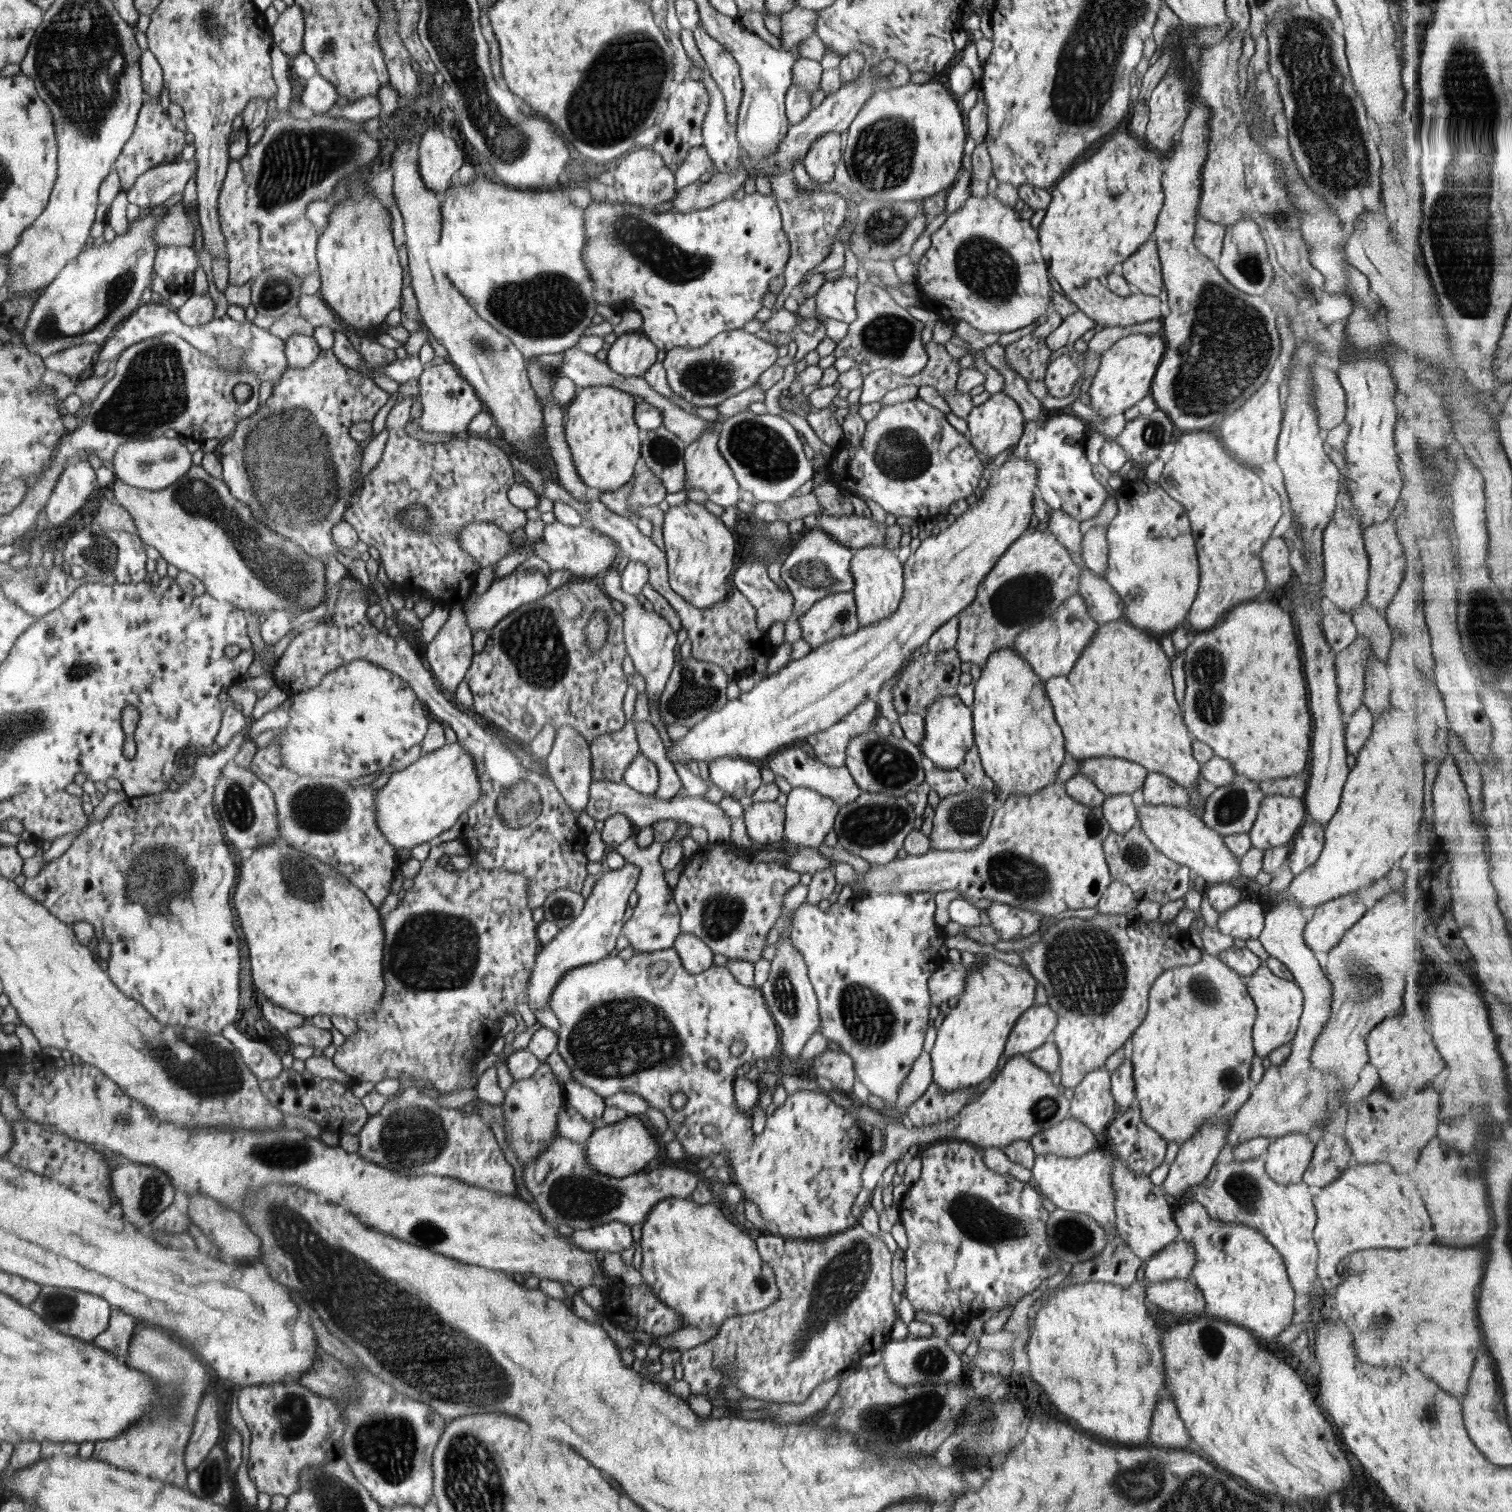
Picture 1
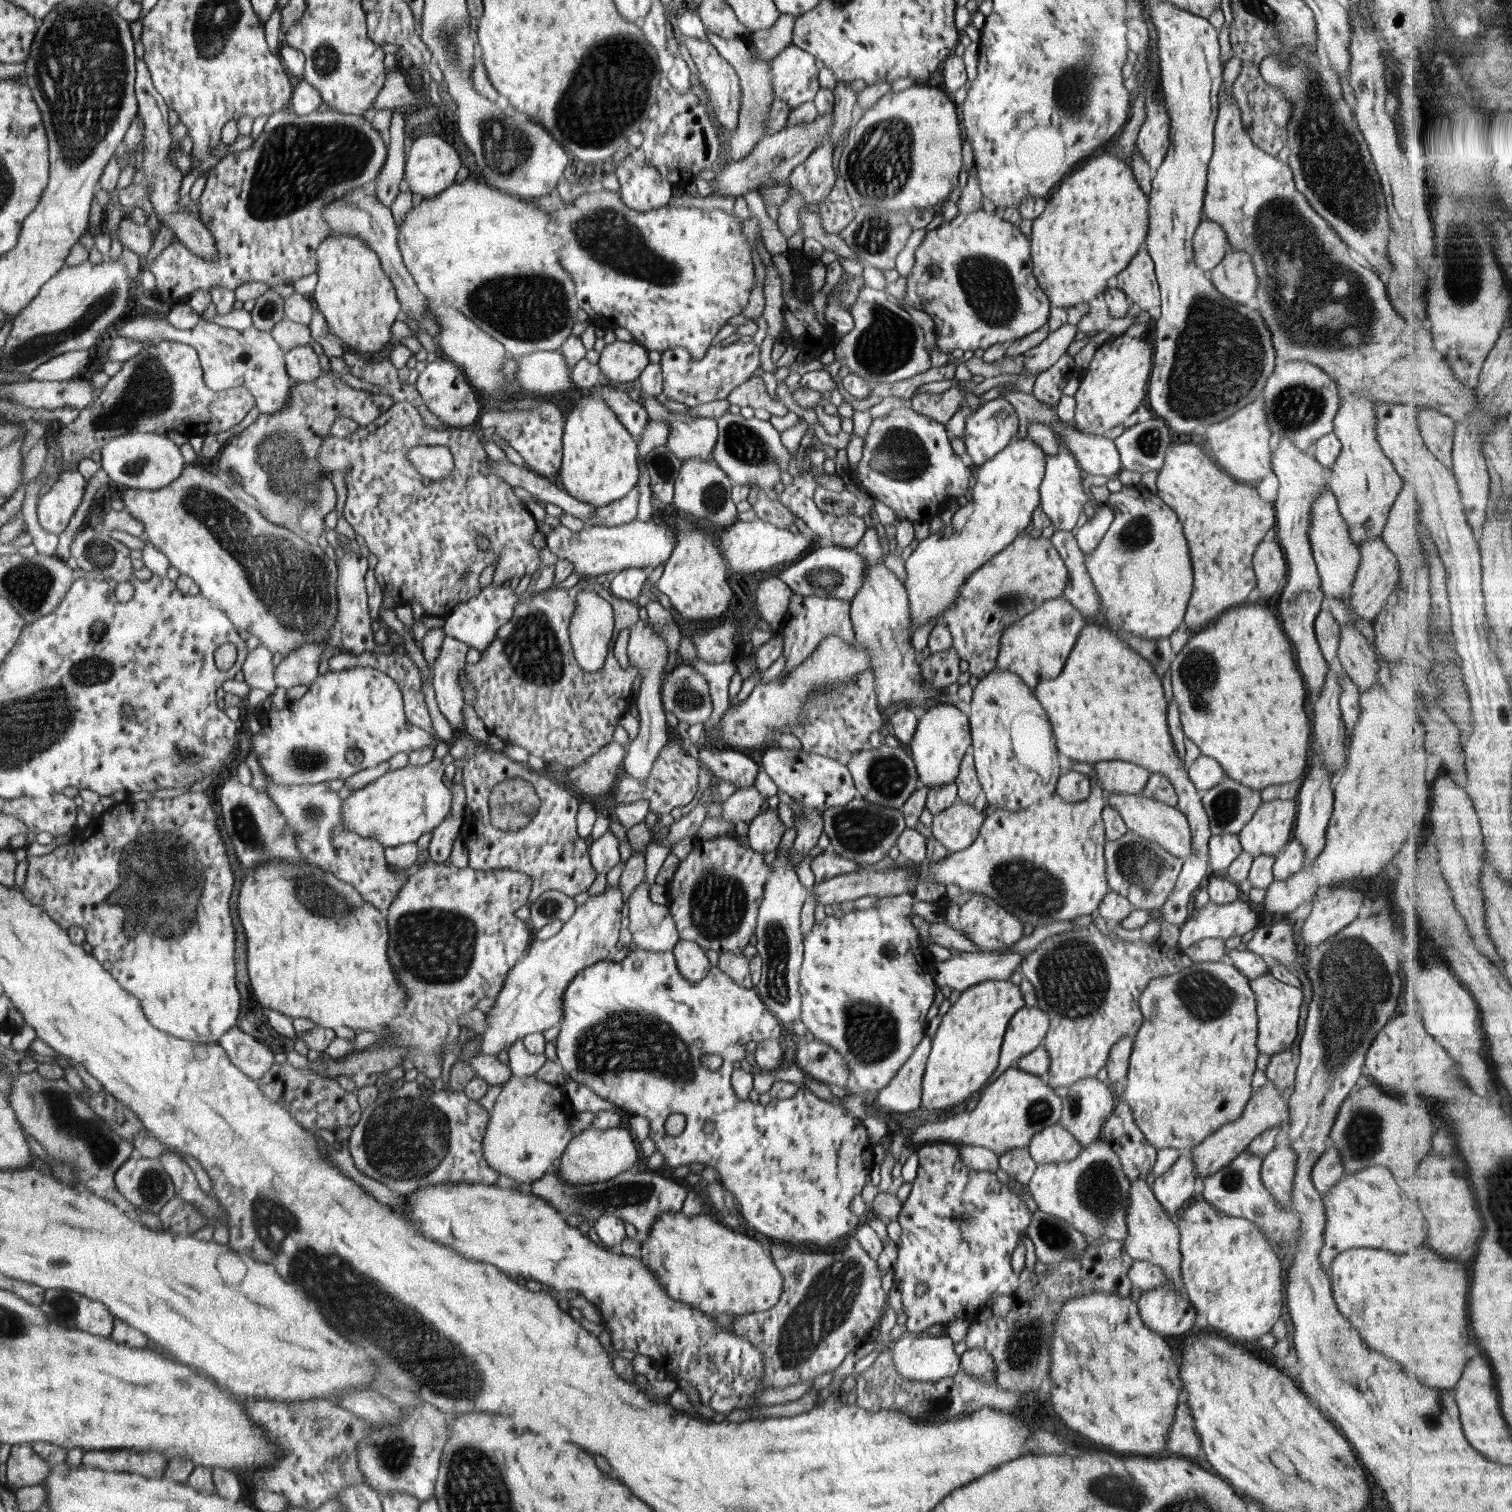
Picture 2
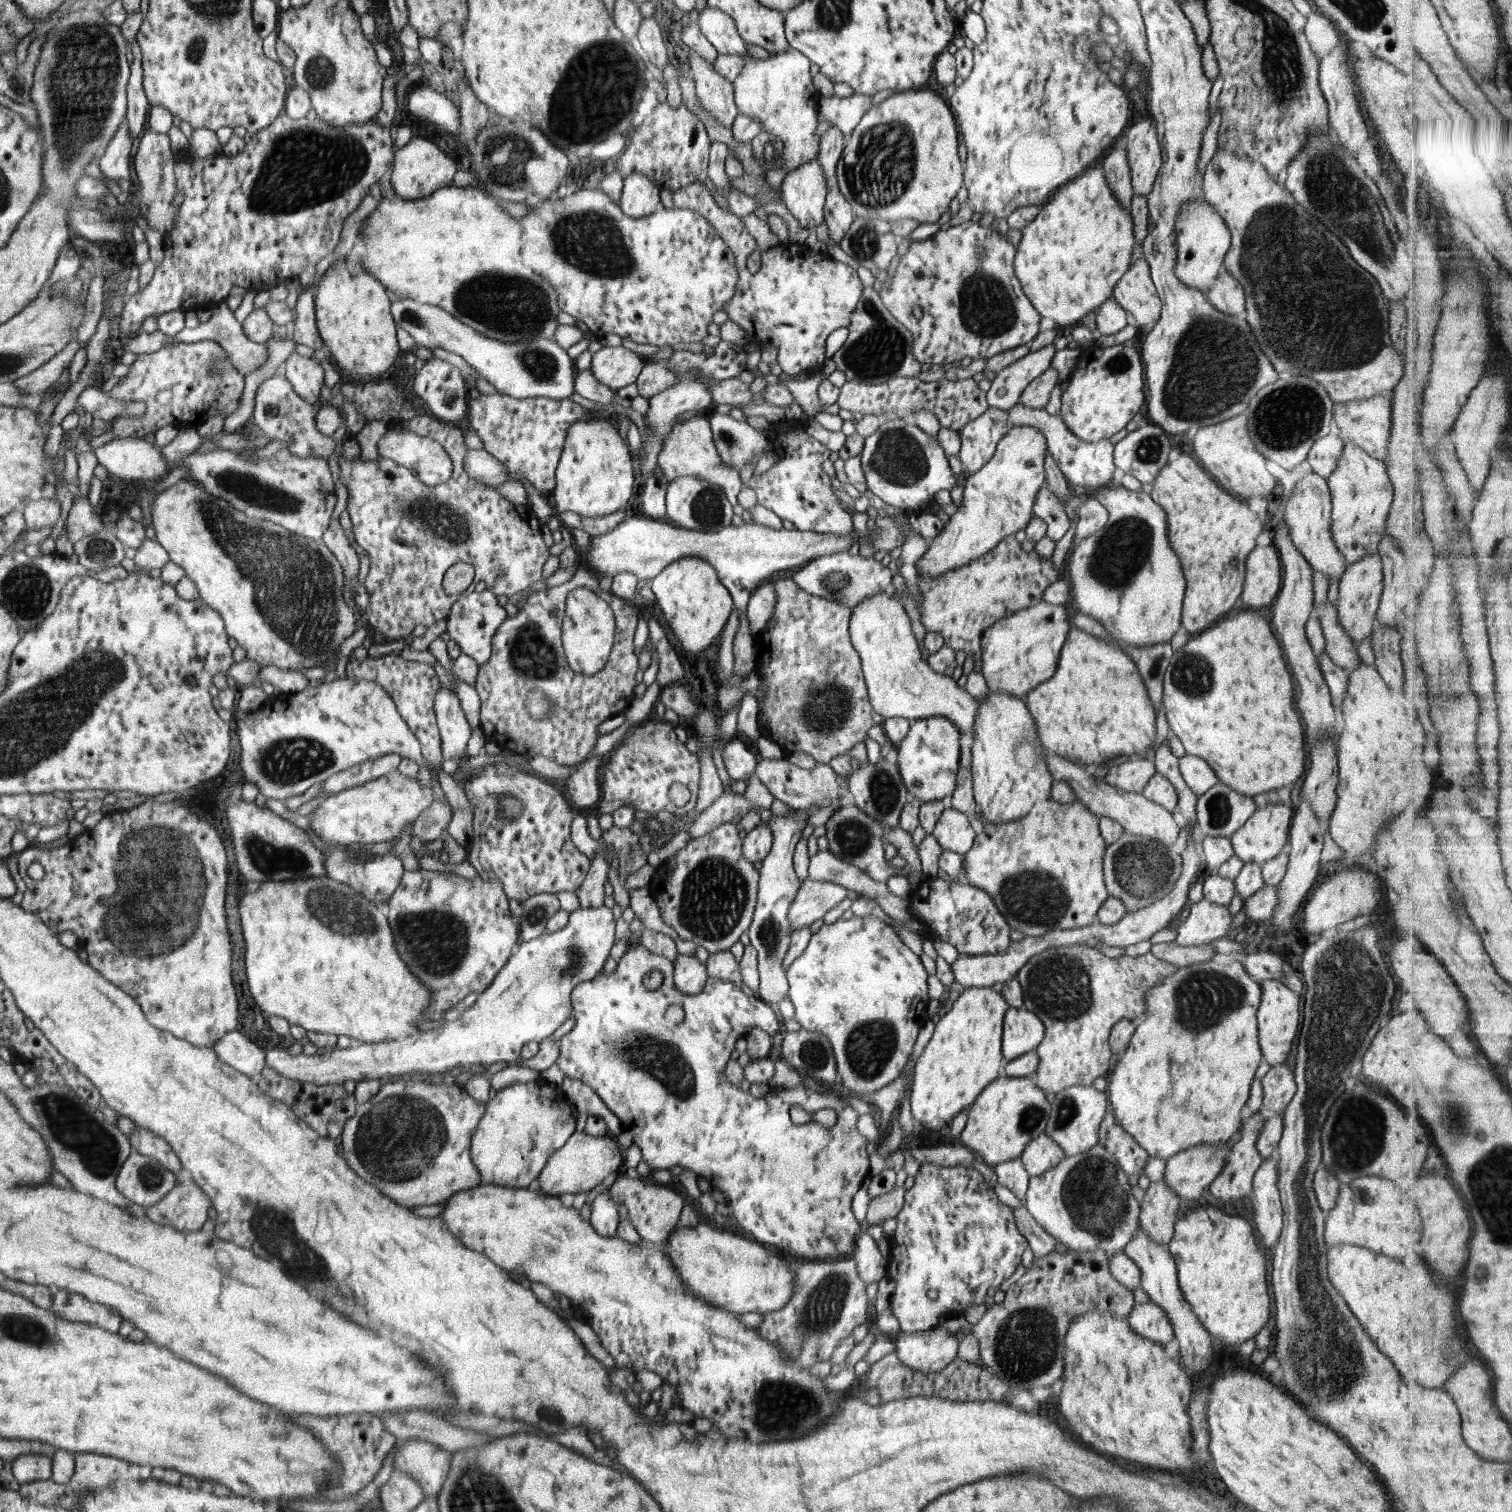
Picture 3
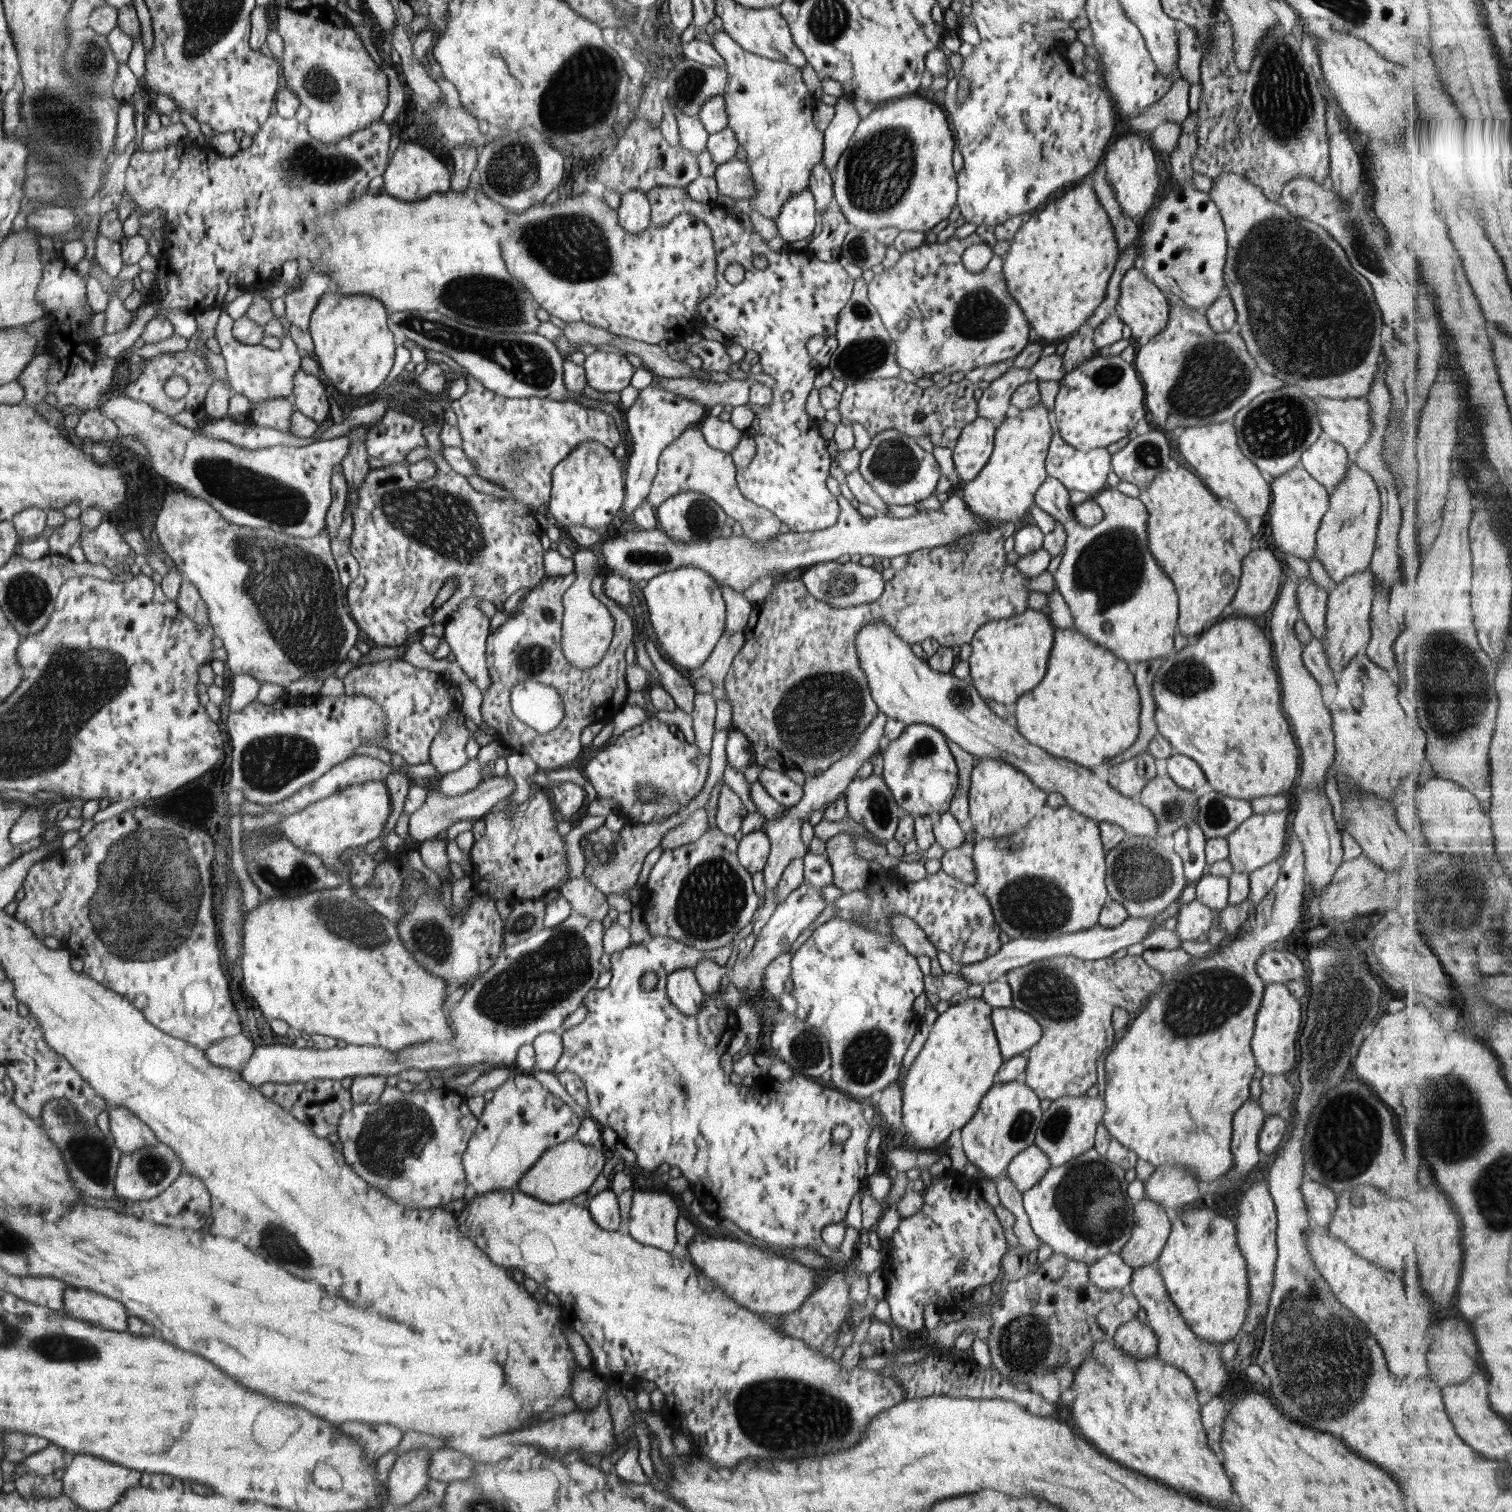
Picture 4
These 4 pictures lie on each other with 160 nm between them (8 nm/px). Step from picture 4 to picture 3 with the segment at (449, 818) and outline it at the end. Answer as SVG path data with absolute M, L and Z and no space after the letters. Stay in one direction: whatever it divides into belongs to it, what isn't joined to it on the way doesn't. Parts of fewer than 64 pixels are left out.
M437 798L435 802L419 815L419 818L412 825L414 837L428 843L439 839L444 830L447 829L452 820L453 808L448 802L440 802Z

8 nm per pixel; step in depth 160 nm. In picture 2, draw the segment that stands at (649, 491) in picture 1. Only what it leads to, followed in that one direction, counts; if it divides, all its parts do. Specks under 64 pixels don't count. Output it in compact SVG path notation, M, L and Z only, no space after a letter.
M638 488L630 490L624 497L614 500L610 504L598 507L595 516L591 516L591 520L586 520L586 526L620 526L628 524L636 519L638 512Z

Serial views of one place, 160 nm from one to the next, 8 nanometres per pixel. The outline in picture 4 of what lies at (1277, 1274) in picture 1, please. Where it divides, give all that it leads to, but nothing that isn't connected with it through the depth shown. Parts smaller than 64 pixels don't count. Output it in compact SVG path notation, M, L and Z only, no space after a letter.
M1198 1210L1198 1212L1192 1212L1192 1214L1188 1214L1188 1216L1174 1215L1172 1218L1169 1237L1162 1249L1161 1255L1156 1260L1156 1264L1159 1266L1161 1275L1163 1276L1164 1284L1166 1285L1168 1294L1170 1295L1170 1300L1174 1302L1176 1310L1182 1314L1182 1318L1184 1318L1186 1324L1188 1324L1188 1328L1190 1328L1196 1336L1203 1338L1209 1343L1213 1343L1216 1340L1226 1342L1237 1339L1238 1334L1241 1332L1240 1329L1242 1329L1242 1324L1247 1320L1248 1309L1250 1309L1251 1305L1250 1300L1248 1300L1249 1280L1247 1262L1244 1258L1243 1252L1238 1246L1237 1226L1235 1222L1230 1221L1227 1217L1218 1216L1218 1214L1212 1212L1212 1210Z

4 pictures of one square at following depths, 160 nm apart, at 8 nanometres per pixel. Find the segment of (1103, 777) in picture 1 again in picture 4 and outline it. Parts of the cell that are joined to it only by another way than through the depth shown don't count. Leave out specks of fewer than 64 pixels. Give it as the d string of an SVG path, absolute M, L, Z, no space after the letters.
M1144 752L1124 758L1118 764L1110 766L1108 782L1120 794L1137 799L1149 780L1156 776L1155 758Z

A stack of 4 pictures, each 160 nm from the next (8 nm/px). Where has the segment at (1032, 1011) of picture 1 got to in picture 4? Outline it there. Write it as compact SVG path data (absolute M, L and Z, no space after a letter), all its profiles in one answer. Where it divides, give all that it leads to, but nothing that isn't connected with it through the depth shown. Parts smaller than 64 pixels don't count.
M1013 1006L993 1008L991 1017L1005 1061L1026 1054L1041 1039L1040 1024L1027 1012Z

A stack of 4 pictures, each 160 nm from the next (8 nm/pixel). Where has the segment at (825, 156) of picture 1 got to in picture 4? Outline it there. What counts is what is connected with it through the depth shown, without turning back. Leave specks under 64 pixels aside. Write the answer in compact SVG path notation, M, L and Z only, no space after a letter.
M808 188L788 197L776 218L780 236L792 244L796 240L811 238L814 228L820 221L816 199Z

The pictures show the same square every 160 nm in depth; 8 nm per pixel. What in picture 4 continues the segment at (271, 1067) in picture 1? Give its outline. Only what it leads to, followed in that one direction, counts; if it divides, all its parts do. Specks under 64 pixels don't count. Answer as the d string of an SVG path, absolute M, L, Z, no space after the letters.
M240 1033L240 1036L217 1040L205 1053L212 1063L240 1071L250 1060L256 1044L256 1040L248 1040L248 1037Z

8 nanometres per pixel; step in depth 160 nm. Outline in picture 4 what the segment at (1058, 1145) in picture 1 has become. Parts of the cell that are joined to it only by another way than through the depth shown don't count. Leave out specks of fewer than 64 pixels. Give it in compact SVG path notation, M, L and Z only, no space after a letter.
M1032 1143L1010 1161L1006 1174L1023 1194L1032 1188L1032 1185L1035 1185L1050 1167L1048 1155Z

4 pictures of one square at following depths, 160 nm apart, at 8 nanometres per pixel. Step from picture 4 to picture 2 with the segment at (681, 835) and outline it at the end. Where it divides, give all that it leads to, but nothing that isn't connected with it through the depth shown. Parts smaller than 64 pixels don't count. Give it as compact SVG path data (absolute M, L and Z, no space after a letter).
M753 786L738 787L726 801L721 802L723 810L723 818L726 821L736 825L738 821L750 824L754 817L761 812L762 804L764 804L765 796L758 792Z

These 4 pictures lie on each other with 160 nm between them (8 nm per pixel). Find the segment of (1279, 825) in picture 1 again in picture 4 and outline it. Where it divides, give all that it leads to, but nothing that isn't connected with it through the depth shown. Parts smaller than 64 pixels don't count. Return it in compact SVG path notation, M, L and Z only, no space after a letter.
M1287 810L1254 812L1248 820L1242 822L1226 839L1229 850L1228 860L1232 864L1233 872L1251 873L1270 862L1281 861L1286 842L1286 824L1288 824Z

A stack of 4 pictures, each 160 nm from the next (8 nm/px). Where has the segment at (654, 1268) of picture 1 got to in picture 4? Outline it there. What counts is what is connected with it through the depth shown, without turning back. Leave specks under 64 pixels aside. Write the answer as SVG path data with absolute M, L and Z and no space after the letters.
M704 1234L695 1235L687 1246L685 1256L730 1299L756 1314L780 1316L796 1312L816 1288L819 1279L817 1269L804 1266L795 1259L777 1257L776 1254L742 1241L710 1238Z

